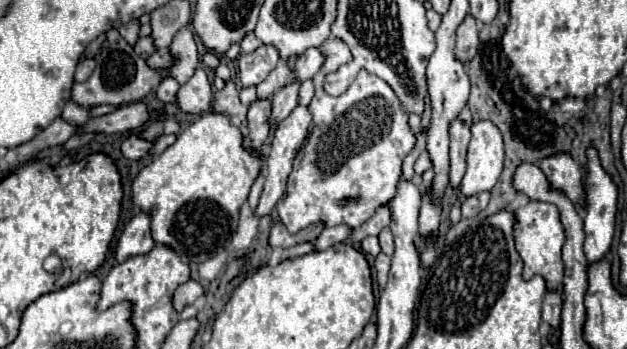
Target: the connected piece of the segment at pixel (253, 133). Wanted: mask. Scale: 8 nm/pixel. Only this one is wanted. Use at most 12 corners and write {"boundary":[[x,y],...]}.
{"boundary":[[270,100],[248,108],[244,148],[258,152],[270,134]]}

